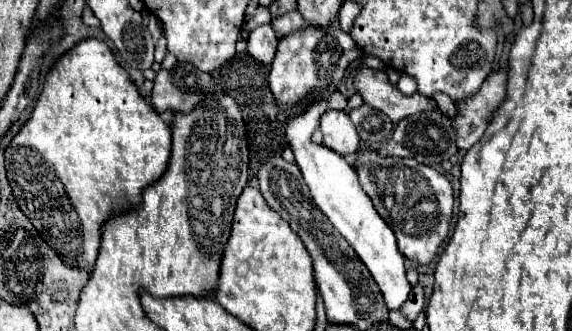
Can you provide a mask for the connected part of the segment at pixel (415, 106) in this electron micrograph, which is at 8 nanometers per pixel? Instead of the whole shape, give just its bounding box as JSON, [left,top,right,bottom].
[353,63,437,123]

